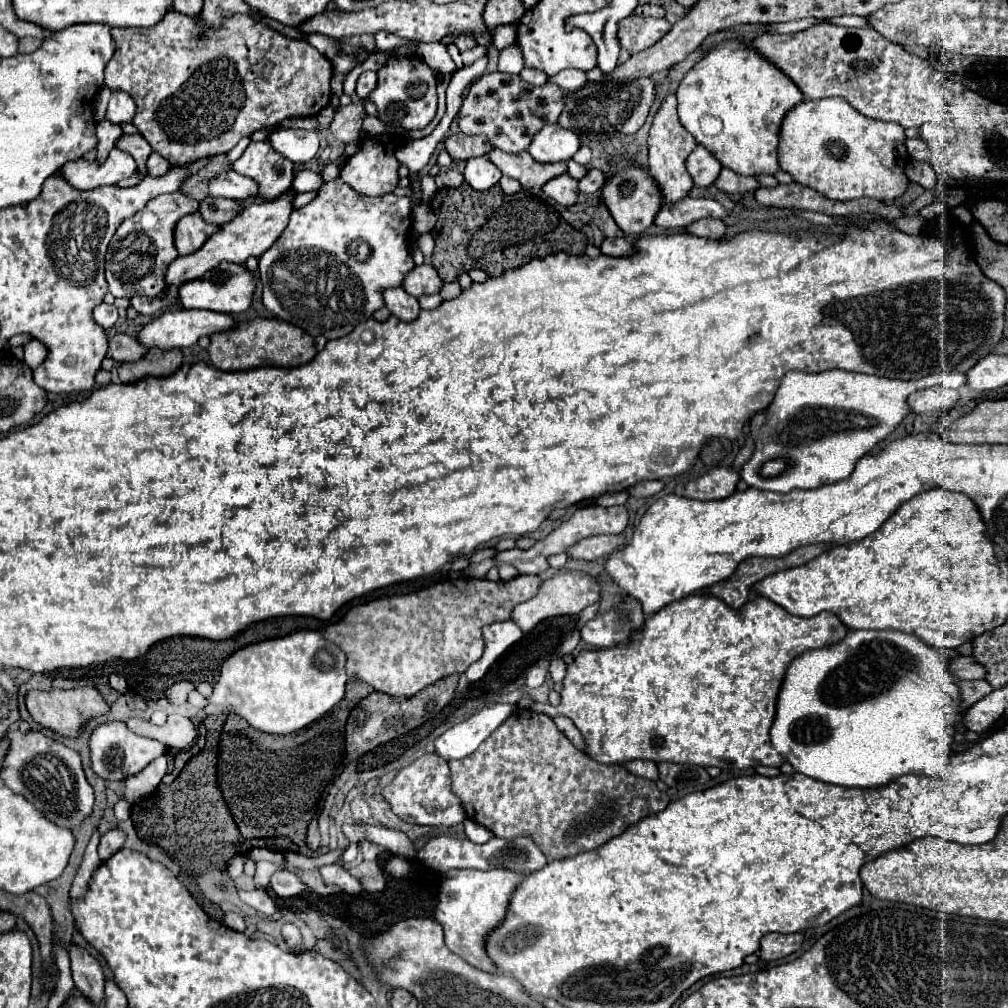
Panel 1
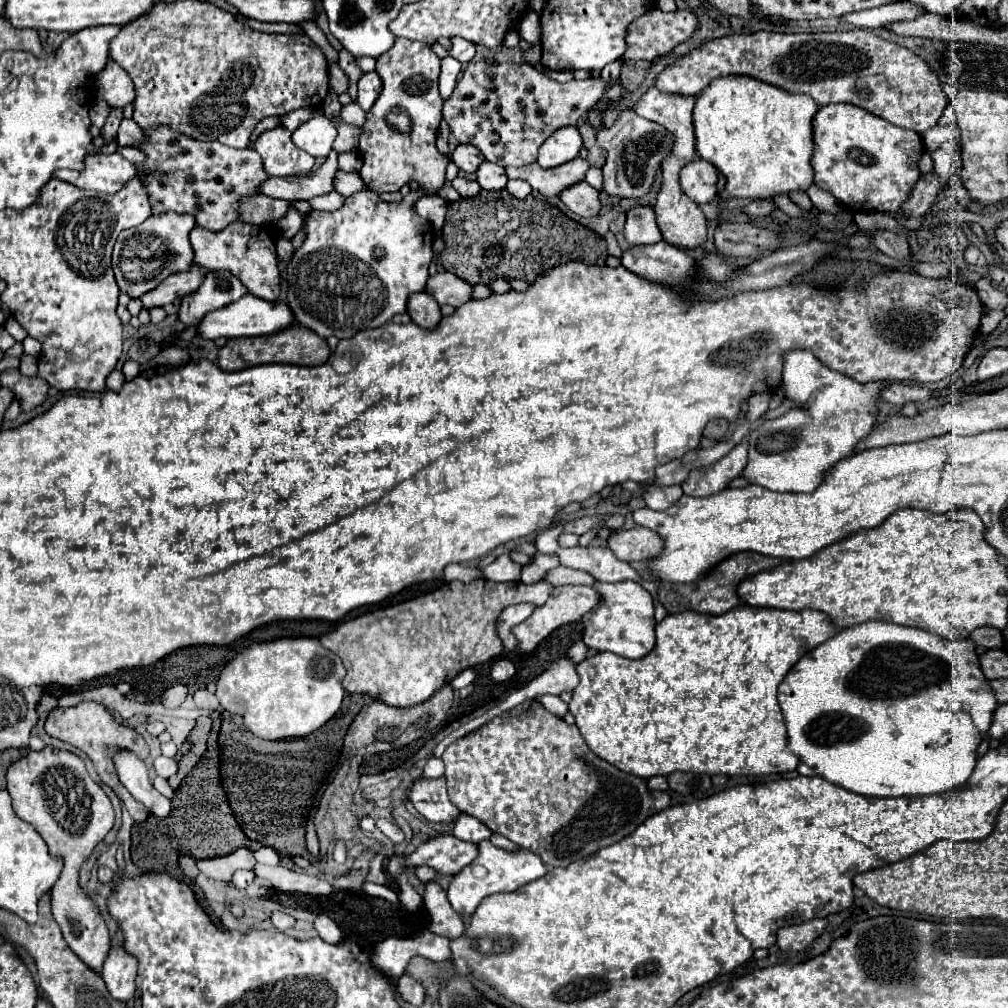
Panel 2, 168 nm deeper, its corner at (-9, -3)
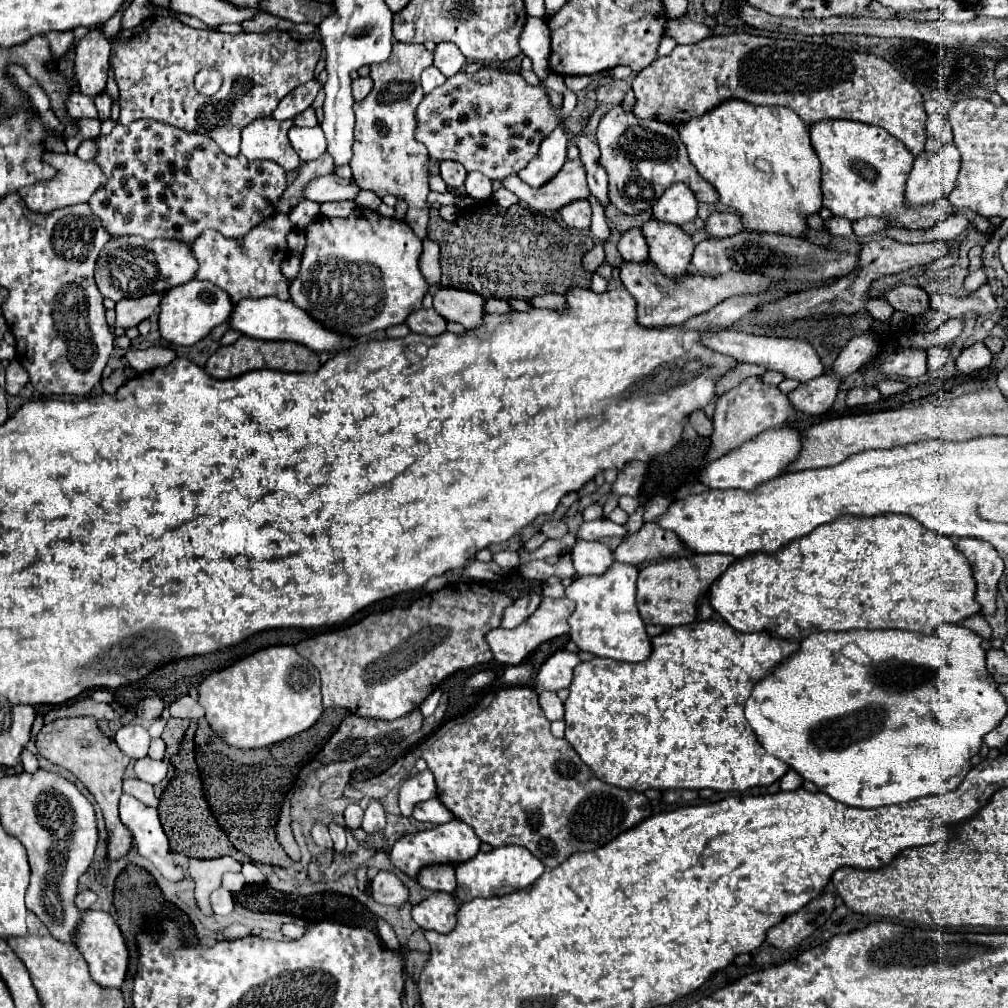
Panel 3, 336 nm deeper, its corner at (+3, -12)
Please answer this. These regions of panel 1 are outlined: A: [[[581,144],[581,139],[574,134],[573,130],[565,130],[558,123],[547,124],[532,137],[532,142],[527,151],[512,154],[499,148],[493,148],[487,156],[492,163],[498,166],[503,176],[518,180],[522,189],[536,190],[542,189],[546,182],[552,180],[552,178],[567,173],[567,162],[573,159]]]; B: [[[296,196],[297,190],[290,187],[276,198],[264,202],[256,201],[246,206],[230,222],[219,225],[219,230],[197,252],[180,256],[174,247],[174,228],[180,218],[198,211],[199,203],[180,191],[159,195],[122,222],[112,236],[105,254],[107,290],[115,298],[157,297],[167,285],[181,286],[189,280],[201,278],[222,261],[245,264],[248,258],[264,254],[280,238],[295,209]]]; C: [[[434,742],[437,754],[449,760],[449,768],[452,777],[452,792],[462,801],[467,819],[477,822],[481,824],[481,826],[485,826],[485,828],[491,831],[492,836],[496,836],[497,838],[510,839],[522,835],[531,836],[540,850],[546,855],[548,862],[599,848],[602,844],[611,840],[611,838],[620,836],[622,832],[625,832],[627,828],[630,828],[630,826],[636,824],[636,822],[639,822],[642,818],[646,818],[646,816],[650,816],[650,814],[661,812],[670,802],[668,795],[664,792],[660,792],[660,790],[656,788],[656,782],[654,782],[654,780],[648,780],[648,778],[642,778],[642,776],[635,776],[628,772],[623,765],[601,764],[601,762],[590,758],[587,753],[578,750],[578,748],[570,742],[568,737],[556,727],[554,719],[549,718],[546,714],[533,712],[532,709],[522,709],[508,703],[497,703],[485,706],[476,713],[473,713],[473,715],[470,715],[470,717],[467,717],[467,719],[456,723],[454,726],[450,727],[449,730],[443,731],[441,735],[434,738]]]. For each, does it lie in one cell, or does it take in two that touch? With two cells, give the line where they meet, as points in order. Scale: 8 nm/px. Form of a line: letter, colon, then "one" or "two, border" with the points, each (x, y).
A: two, border (527, 150), (539, 162), (566, 162)
B: two, border (179, 255), (169, 264), (165, 271), (165, 281), (167, 284)
C: two, border (517, 707), (466, 757), (449, 761)

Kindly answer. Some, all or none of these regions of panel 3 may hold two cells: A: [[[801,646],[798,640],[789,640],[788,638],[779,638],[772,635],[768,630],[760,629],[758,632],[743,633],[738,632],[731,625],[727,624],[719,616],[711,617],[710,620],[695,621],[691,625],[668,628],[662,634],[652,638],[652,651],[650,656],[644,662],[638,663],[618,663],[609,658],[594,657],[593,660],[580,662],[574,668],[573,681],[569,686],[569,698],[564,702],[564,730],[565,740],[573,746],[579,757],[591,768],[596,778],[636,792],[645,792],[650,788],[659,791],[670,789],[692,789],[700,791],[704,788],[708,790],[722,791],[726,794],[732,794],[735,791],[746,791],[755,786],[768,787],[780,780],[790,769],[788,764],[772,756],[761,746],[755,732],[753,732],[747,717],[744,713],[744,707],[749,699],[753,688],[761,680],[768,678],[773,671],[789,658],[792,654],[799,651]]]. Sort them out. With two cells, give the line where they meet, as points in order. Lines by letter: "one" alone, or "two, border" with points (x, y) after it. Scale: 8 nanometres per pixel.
A: one

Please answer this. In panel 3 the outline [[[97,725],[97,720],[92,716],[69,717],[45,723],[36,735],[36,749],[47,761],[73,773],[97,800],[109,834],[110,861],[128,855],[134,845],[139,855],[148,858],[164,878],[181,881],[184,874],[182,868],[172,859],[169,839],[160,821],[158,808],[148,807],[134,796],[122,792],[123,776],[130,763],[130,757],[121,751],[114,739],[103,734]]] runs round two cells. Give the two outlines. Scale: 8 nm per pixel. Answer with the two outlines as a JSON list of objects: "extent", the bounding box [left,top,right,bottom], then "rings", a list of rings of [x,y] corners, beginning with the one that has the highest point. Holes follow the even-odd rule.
[{"extent":[35,716,133,861],"rings":[[[92,716],[53,720],[45,723],[41,728],[39,734],[36,735],[35,745],[40,756],[69,770],[95,797],[103,811],[104,822],[109,834],[108,859],[115,861],[128,855],[133,845],[132,833],[121,821],[118,811],[123,776],[130,763],[130,757],[121,751],[114,739],[103,734],[97,725],[97,720]]]},{"extent":[118,792,184,881],"rings":[[[122,792],[118,811],[121,821],[132,833],[133,845],[139,855],[148,858],[167,880],[181,881],[184,874],[172,859],[158,808],[148,807],[134,796]]]}]

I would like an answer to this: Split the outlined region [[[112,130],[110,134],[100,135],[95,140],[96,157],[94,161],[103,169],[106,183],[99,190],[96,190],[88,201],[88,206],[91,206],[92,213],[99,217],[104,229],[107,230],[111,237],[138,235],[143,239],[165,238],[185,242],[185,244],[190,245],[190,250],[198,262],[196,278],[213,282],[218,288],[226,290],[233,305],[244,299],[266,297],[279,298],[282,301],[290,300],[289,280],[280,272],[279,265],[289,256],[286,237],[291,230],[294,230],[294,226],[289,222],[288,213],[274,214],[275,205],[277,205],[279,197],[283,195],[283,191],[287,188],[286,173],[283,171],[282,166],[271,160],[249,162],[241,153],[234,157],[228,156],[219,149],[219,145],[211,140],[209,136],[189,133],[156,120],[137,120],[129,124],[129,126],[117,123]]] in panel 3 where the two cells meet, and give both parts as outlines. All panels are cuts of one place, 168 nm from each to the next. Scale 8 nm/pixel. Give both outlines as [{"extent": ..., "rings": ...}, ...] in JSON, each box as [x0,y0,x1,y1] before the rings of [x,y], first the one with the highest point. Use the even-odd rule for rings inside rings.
[{"extent":[88,119,287,245],"rings":[[[146,119],[137,120],[129,124],[129,126],[123,126],[123,124],[117,123],[112,130],[110,134],[100,135],[95,140],[96,157],[94,161],[103,169],[106,183],[99,190],[96,190],[95,194],[91,195],[88,201],[88,206],[91,206],[92,213],[96,214],[96,217],[99,217],[104,229],[107,230],[107,233],[111,237],[138,235],[139,237],[143,237],[143,239],[174,239],[175,241],[182,241],[187,245],[191,245],[205,230],[215,229],[223,234],[223,236],[226,236],[226,238],[239,238],[247,234],[251,228],[267,221],[267,218],[274,215],[275,205],[277,205],[279,197],[283,195],[283,191],[287,188],[286,173],[279,164],[271,160],[249,162],[241,153],[234,157],[228,156],[219,149],[219,145],[215,141],[211,140],[205,134],[189,133],[179,128],[169,126],[164,122]]]},{"extent":[190,213,294,305],"rings":[[[288,213],[270,216],[239,238],[226,238],[215,229],[205,230],[190,245],[198,262],[196,278],[226,290],[233,305],[244,299],[266,297],[290,300],[289,280],[280,272],[279,265],[289,256],[286,237],[291,230],[294,226],[289,222]]]}]

